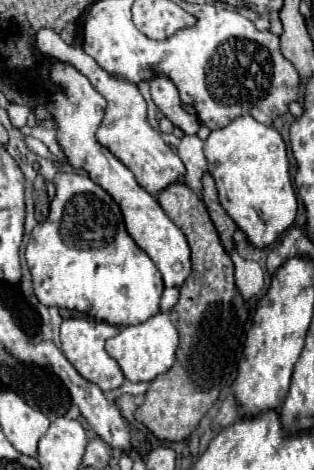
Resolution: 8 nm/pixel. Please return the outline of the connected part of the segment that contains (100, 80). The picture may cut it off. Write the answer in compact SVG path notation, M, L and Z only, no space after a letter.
M42 29L36 35L36 43L38 49L48 55L54 57L58 61L64 63L72 63L72 67L76 67L82 75L86 75L92 83L92 87L108 101L108 109L106 109L106 117L96 133L96 139L100 145L104 145L114 157L118 157L136 177L136 181L150 193L150 195L158 195L162 189L166 189L172 183L182 181L182 177L186 175L184 163L180 161L180 157L164 143L164 139L160 137L158 131L154 131L148 125L146 119L146 101L140 95L138 87L130 81L122 81L116 75L104 71L90 55L84 53L82 47L72 47L66 45L52 29Z

